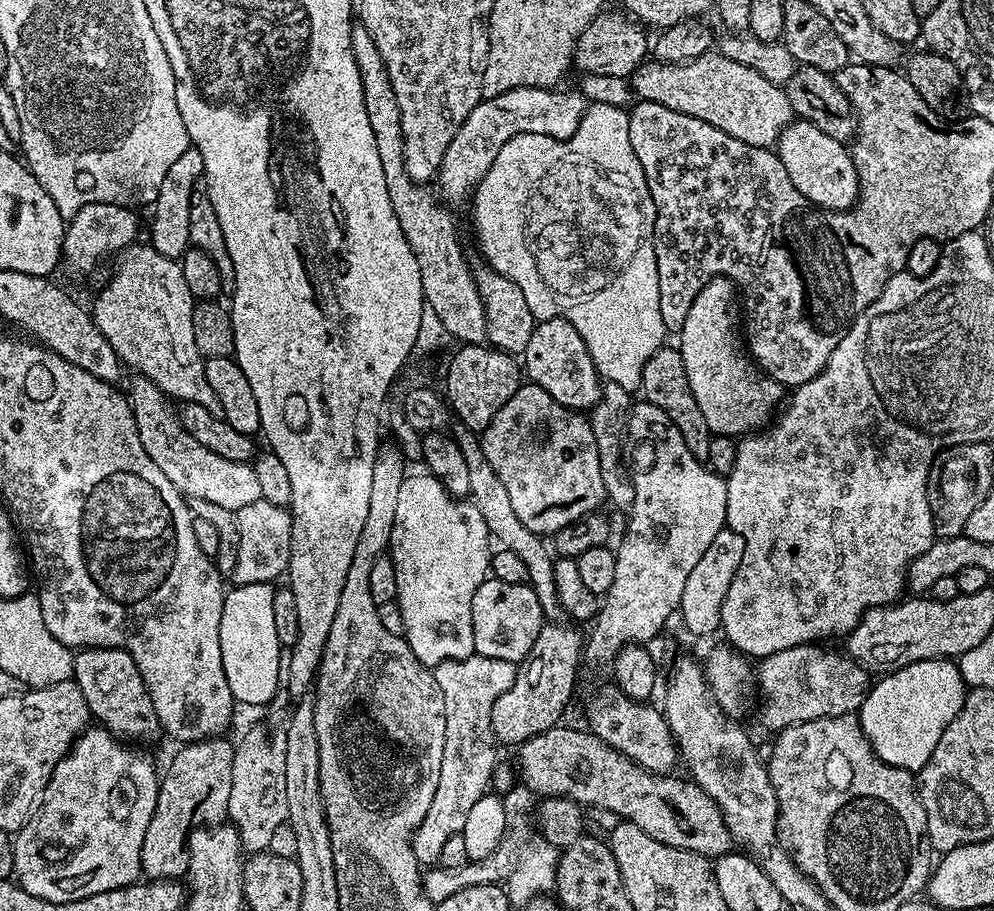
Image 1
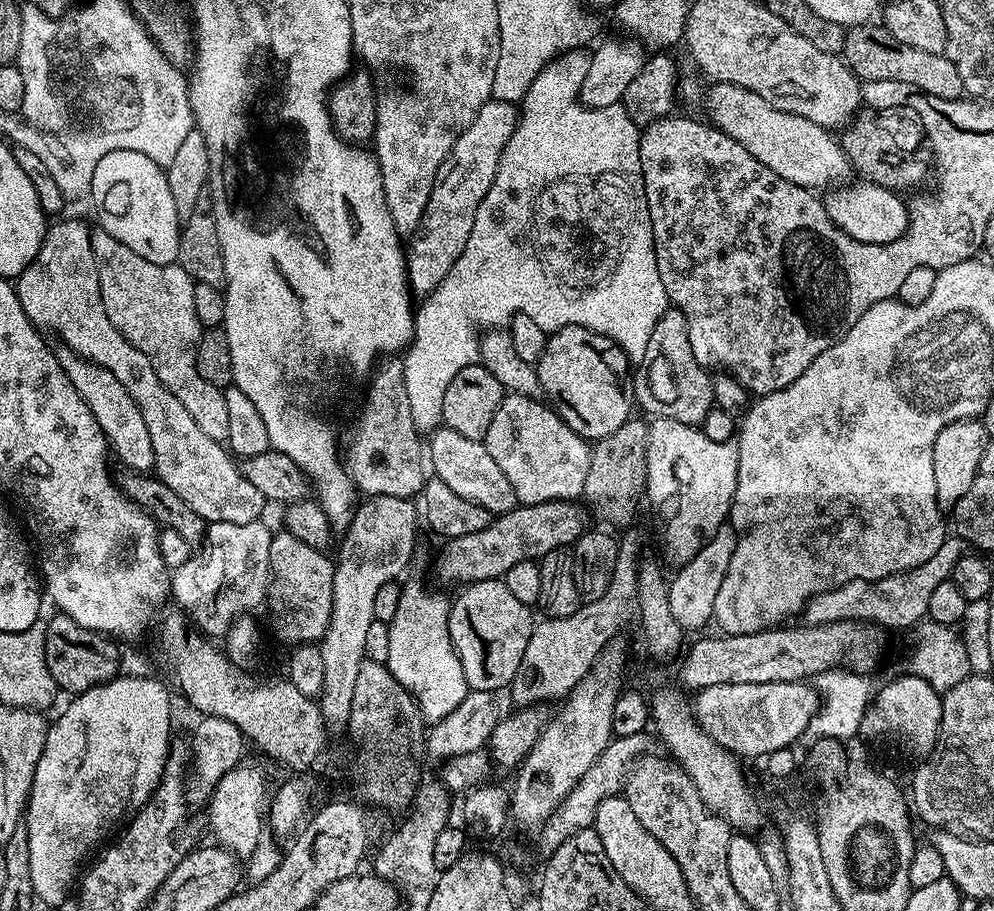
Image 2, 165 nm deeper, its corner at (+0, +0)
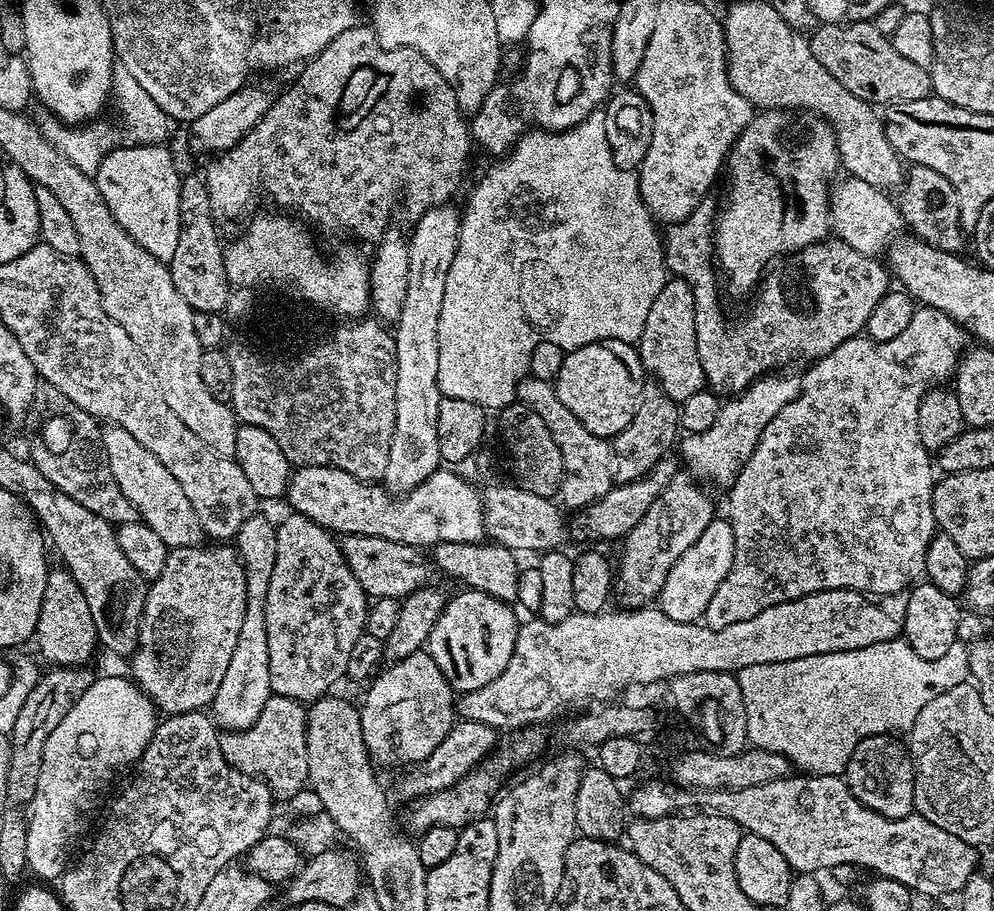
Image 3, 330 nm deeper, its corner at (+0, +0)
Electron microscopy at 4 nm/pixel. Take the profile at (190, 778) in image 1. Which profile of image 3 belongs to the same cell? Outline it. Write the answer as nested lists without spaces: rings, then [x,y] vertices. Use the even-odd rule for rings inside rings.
[[[263,514],[246,518],[246,522],[242,522],[242,526],[236,532],[234,547],[244,566],[246,614],[242,614],[242,627],[238,629],[238,643],[234,645],[234,654],[230,654],[230,666],[222,678],[222,686],[218,686],[218,694],[214,694],[210,712],[221,729],[228,732],[241,732],[258,720],[258,714],[262,714],[262,706],[266,706],[268,697],[273,695],[270,686],[270,646],[266,646],[266,594],[270,590],[270,573],[274,571],[274,558],[278,555],[276,524],[268,521]]]

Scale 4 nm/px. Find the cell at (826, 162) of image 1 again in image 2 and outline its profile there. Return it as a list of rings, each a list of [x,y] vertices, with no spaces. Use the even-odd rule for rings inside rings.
[[[861,179],[860,184],[852,183],[845,183],[827,193],[829,196],[825,198],[824,205],[822,205],[825,217],[841,232],[845,232],[847,236],[858,242],[885,244],[901,235],[908,226],[910,215],[906,204],[900,201],[903,199],[889,188],[871,184],[866,179]]]

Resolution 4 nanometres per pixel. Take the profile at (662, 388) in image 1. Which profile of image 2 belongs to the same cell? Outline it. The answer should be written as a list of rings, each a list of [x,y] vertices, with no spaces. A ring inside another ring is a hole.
[[[668,307],[662,318],[658,318],[654,330],[650,330],[646,354],[642,354],[635,365],[630,380],[630,392],[635,403],[637,400],[646,411],[653,412],[653,417],[674,418],[674,422],[698,426],[714,406],[712,381],[704,365],[694,358],[694,350],[690,350],[684,315],[678,309]]]

